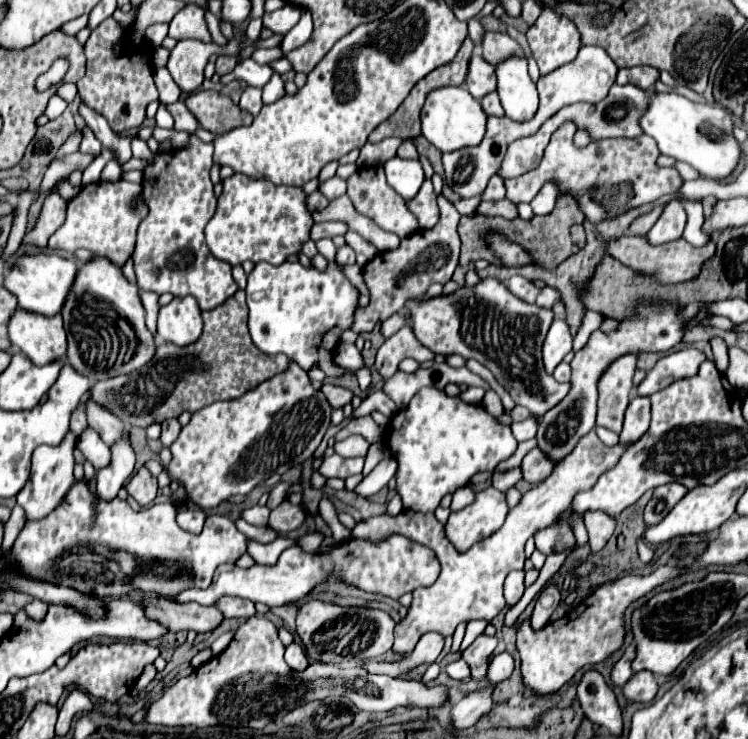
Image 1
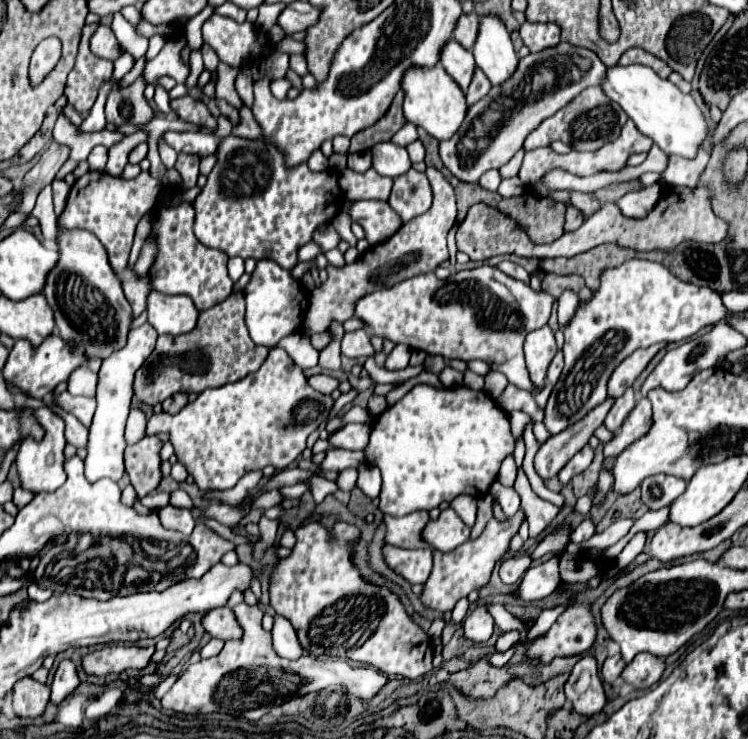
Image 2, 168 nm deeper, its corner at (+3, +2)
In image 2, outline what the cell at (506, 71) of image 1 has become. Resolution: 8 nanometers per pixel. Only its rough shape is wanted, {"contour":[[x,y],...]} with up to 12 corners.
{"contour":[[481,15],[473,43],[477,67],[493,85],[517,67],[509,31]]}

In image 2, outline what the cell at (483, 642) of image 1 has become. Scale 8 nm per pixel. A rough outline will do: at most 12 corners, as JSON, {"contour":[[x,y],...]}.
{"contour":[[481,605],[463,621],[467,639],[485,643],[493,633],[493,617]]}

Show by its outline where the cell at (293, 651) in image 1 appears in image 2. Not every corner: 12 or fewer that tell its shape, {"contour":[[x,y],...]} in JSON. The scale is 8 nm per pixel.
{"contour":[[275,615],[273,649],[285,659],[299,659],[303,649],[295,629],[283,615]]}

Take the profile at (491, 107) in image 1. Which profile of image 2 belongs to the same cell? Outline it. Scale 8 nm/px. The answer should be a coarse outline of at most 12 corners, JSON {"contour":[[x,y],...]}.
{"contour":[[475,67],[465,97],[475,103],[485,97],[491,83],[485,73]]}

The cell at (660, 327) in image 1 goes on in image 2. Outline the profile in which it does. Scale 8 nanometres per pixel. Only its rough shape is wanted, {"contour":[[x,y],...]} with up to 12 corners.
{"contour":[[655,261],[601,271],[561,331],[561,433],[635,349],[723,321],[719,293]]}

